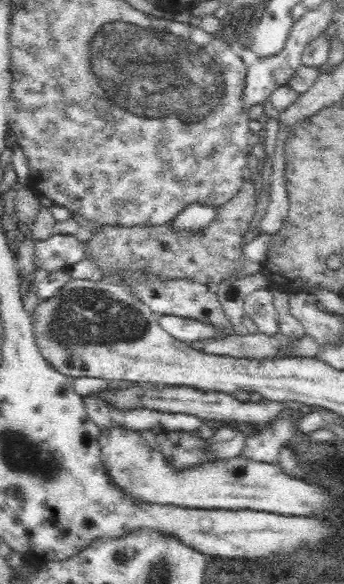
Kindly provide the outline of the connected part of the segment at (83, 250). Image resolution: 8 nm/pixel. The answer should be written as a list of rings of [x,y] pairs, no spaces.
[[[62,231],[38,243],[38,263],[44,269],[69,269],[88,257],[91,245],[90,240],[82,241]]]

